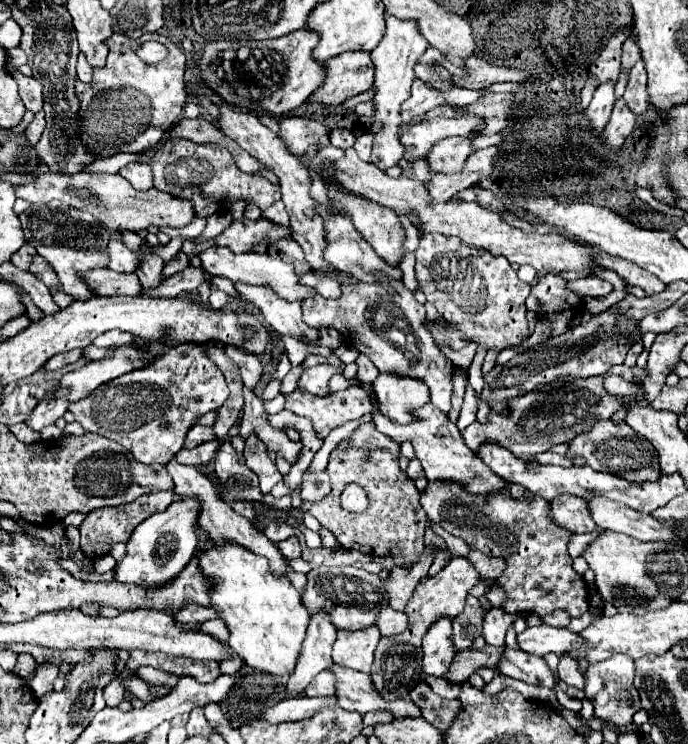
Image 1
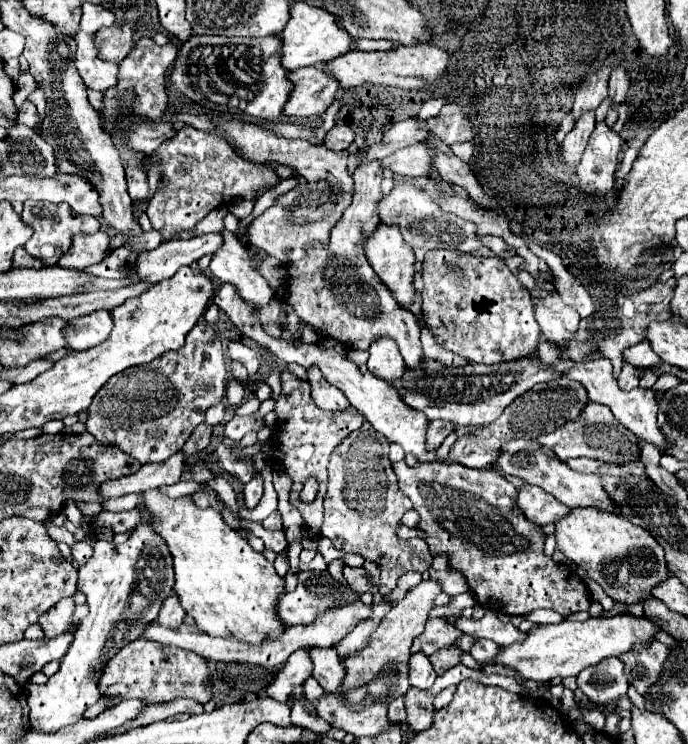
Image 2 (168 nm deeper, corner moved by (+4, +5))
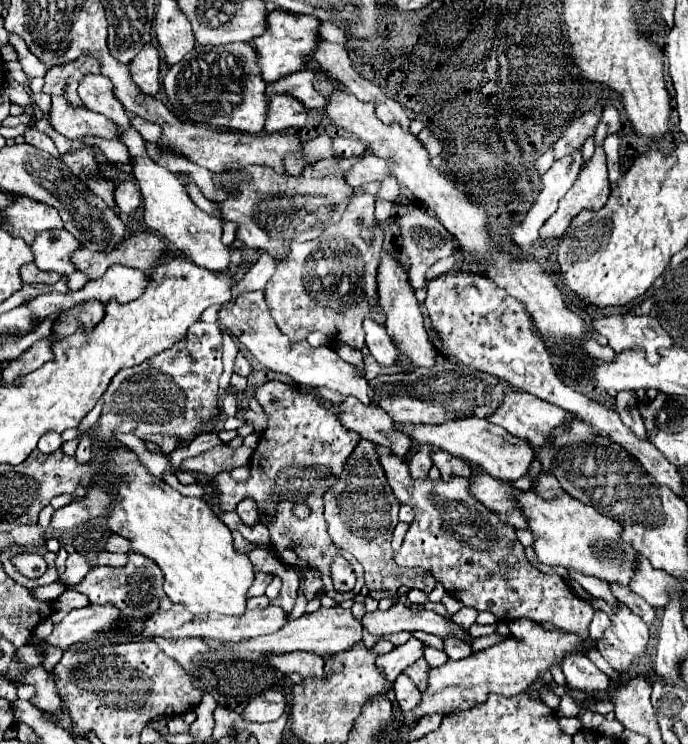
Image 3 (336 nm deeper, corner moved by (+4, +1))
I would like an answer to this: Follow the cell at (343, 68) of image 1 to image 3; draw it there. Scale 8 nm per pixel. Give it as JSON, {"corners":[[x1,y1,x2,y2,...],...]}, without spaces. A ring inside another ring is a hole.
{"corners":[[272,96,266,110,266,132,282,132,288,128,302,128,306,122,306,108,292,96]]}

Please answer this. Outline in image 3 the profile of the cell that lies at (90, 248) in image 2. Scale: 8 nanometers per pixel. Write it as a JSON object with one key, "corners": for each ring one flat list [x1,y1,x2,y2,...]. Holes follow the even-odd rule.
{"corners":[[64,228,38,232,32,240,32,252,36,258,36,266,40,270,54,270,62,276,74,272,74,264,70,262,70,254,80,248,80,242,68,234]]}

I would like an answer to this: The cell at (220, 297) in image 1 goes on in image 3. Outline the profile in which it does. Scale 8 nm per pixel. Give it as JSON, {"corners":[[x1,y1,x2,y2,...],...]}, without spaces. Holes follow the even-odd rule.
{"corners":[[250,292,250,294,242,294,232,306,224,306,218,312,218,324,220,328,230,334,234,340,238,340,240,344,244,344,248,348,248,352,266,368,274,370,274,372,282,372,286,376,290,376,296,384,302,386,326,386,334,392,340,392,342,396,356,396,358,400,362,400,364,404,372,404,368,400,368,382,366,378,358,376,356,368,350,366,348,362,344,362,330,346,310,346,306,340,300,342,290,342,290,338,286,338,274,318,270,316,270,308,264,300,262,292]]}

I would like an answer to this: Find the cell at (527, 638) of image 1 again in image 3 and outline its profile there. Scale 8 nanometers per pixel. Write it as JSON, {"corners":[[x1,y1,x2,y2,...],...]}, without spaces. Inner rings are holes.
{"corners":[[398,602,396,606,392,606,386,612,382,612,382,610,366,612,362,622,364,622,364,628,374,636,386,636,386,634,402,632,402,630,406,630,406,632,424,630,434,636,444,636,444,634,450,634,450,630,452,630,452,634,456,634,458,638,468,634,458,624,446,622,444,618,440,618,440,614,436,614,432,610,410,610,402,602]]}

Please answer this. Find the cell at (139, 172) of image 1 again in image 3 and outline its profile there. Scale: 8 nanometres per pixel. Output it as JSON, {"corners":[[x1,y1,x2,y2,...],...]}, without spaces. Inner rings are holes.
{"corners":[[120,182,114,190,114,202,120,212,130,214,140,206,140,192,134,182]]}

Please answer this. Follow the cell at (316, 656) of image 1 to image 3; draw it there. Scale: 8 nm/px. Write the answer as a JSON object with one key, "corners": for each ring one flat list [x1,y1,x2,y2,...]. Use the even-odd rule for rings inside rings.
{"corners":[[268,690,252,698,244,708,244,720,248,722,272,722,278,720,286,710,286,700,282,690]]}

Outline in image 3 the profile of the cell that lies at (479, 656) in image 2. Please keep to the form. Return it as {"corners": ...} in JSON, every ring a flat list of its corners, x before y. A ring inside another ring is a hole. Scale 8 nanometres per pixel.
{"corners":[[446,636,446,638,442,638,442,642,444,642,444,652,446,652,446,656,450,660,462,660,462,658,466,658,466,656,472,654,470,644,462,642,456,636]]}

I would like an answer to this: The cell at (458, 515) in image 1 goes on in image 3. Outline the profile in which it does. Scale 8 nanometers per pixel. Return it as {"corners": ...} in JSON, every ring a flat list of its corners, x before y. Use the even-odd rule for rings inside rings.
{"corners":[[392,454,380,456,386,480,394,492,394,496,402,504,410,504,416,512,416,518,404,538,404,544,398,552,394,552,394,562,400,568,422,568,430,572,448,594,452,594,456,600,460,600,464,606,476,608,478,612,492,612,498,620,516,620,516,618,530,618,532,622,550,622,558,626,560,630,566,630,570,634,582,634,588,636,588,626,594,616,594,610,590,610,590,604,576,598,568,584,558,574,542,574,536,570,526,554,522,544,516,540,516,530,510,524,504,524,498,520,496,514,486,510,470,492,468,492,468,480,466,478,452,478,450,482,442,480,412,480,408,474,408,464]]}

